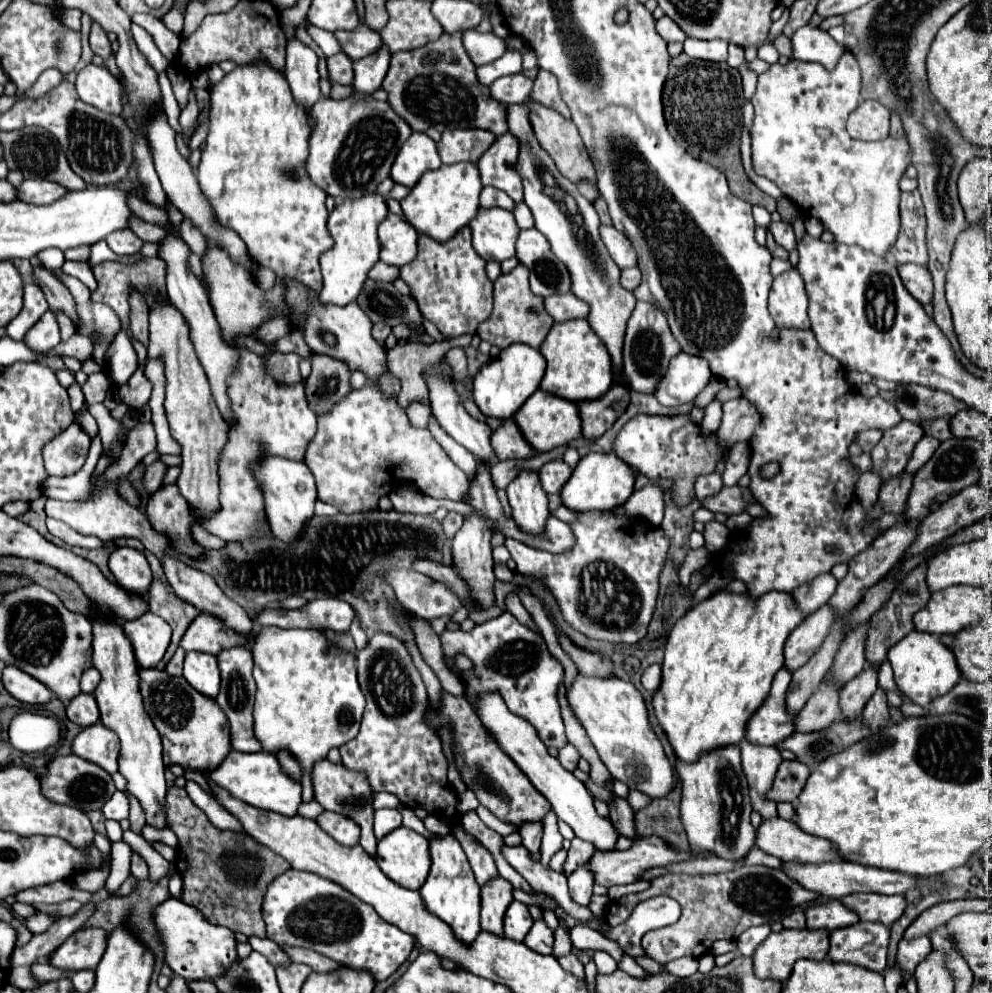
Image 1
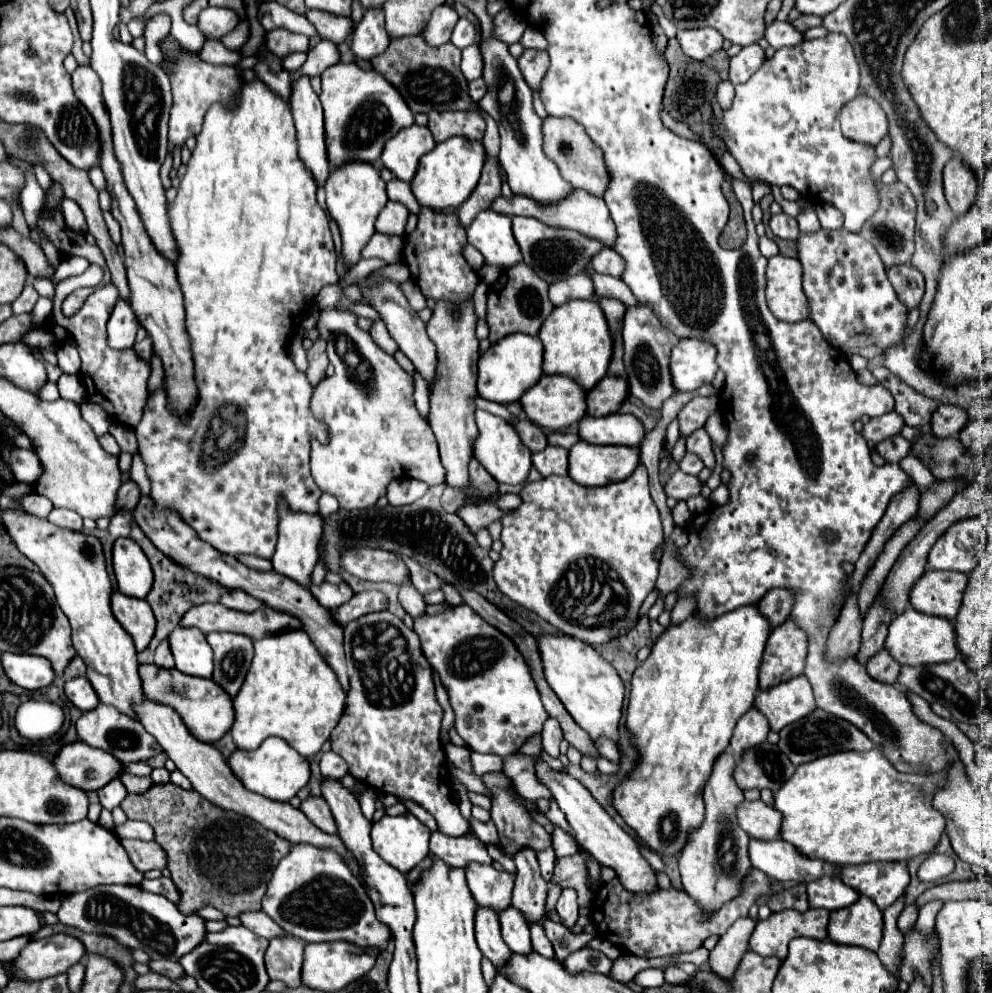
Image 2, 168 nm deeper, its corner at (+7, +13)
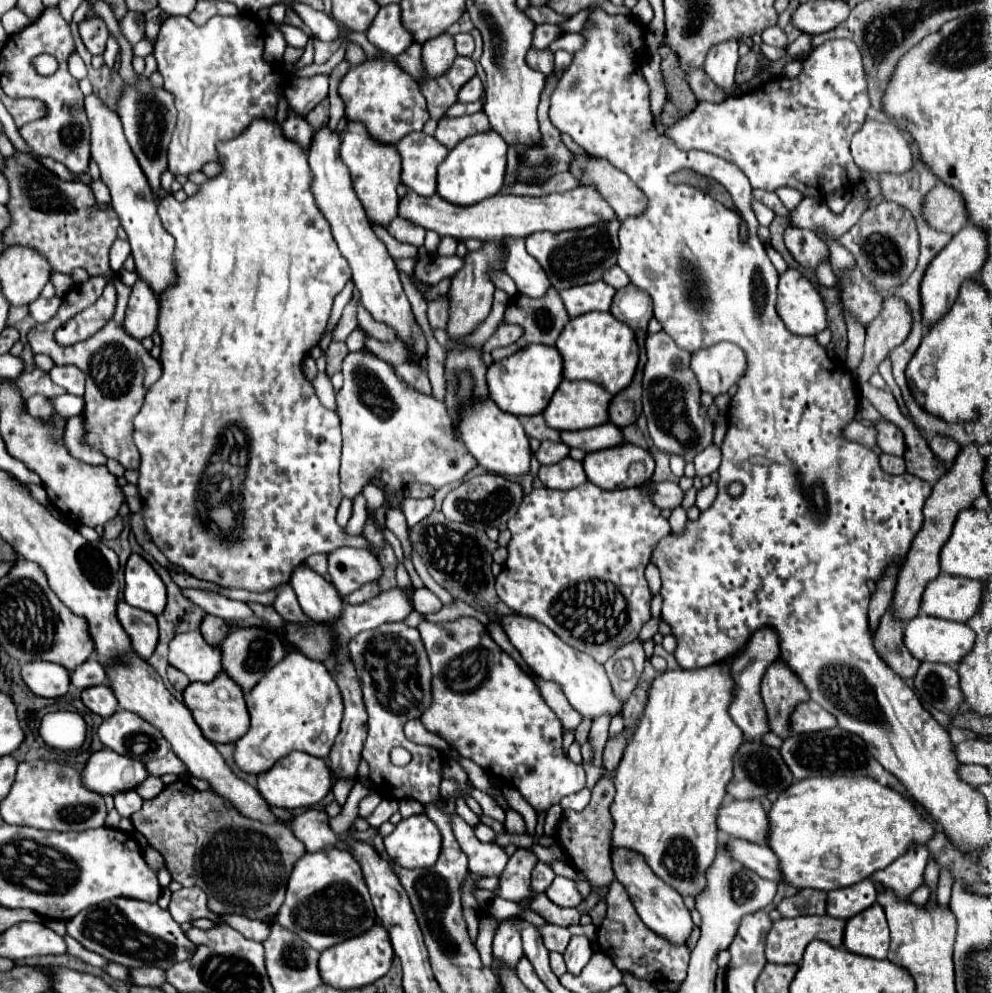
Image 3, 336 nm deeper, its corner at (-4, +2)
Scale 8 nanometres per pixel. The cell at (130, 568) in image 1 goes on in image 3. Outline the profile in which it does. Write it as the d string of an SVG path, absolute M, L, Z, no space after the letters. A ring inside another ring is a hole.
M130 555L126 563L124 599L128 605L146 609L152 615L160 615L166 607L166 587L150 563L140 555Z

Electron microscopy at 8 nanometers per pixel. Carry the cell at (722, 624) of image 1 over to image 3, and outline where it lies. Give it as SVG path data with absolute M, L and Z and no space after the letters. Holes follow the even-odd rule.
M726 659L724 663L718 663L718 665L710 665L710 667L702 667L702 669L692 669L692 671L686 671L686 669L674 669L674 671L664 671L660 673L652 687L650 687L650 695L648 695L648 703L644 707L644 713L642 713L642 719L632 735L632 739L628 741L626 745L626 751L624 751L624 757L616 769L616 775L614 775L614 787L616 787L616 797L614 797L614 803L610 805L610 813L612 813L612 821L614 821L614 829L612 829L612 835L610 835L610 847L620 847L620 849L630 849L630 851L636 851L644 857L644 861L652 867L652 871L670 887L674 887L682 897L698 897L704 889L706 889L706 871L708 867L714 863L714 857L716 857L716 849L718 849L718 829L716 829L716 813L718 813L718 807L722 805L724 801L724 795L726 795L726 785L728 781L732 779L732 757L734 753L738 751L740 743L742 743L742 731L738 729L738 725L730 719L728 715L728 705L734 697L734 681L730 679L730 669L728 669L728 663L732 659Z

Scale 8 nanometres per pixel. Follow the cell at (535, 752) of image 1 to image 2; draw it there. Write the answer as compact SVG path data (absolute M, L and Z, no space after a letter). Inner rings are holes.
M537 760L535 762L535 770L537 776L541 780L541 784L545 784L553 796L553 800L557 802L557 806L561 808L561 812L565 814L569 826L575 832L577 842L591 854L595 856L595 860L601 866L609 866L615 868L619 880L623 882L623 886L627 890L633 892L653 892L657 888L657 880L655 880L655 870L643 860L641 852L639 852L639 844L635 838L631 838L609 814L607 810L591 796L591 792L577 780L573 778L569 772L565 770L553 770L547 762Z

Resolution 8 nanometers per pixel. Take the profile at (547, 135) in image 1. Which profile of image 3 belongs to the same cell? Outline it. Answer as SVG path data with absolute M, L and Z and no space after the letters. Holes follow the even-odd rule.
M574 155L570 173L578 177L580 183L594 183L620 221L640 215L648 205L646 195L632 183L632 179L606 159Z

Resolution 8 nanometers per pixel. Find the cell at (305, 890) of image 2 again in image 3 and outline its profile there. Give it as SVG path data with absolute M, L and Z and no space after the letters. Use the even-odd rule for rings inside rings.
M340 849L304 853L292 869L286 887L286 901L278 911L278 921L298 933L316 951L324 951L350 937L362 935L374 925L376 913L358 861Z

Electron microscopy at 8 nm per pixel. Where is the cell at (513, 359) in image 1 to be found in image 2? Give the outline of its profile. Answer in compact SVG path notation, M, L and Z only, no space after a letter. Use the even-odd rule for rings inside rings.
M511 334L503 340L491 344L487 352L479 358L479 372L477 372L477 392L481 398L507 404L521 398L521 394L533 386L541 378L541 360L543 360L543 344L537 336L527 334Z

